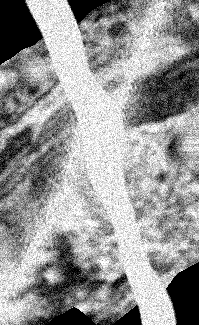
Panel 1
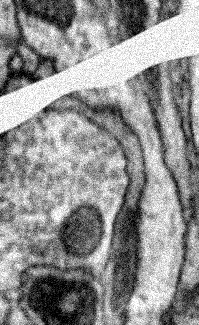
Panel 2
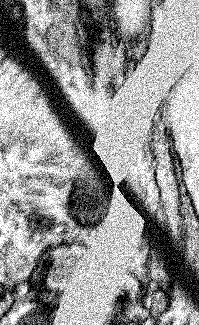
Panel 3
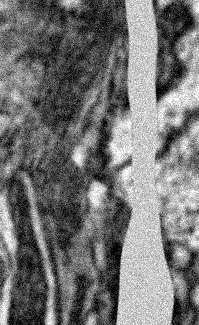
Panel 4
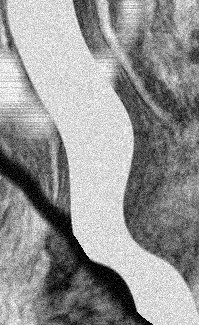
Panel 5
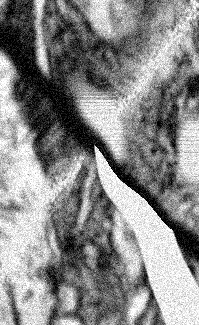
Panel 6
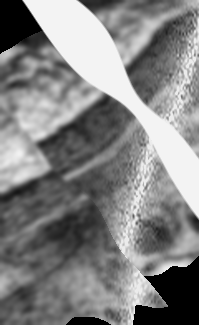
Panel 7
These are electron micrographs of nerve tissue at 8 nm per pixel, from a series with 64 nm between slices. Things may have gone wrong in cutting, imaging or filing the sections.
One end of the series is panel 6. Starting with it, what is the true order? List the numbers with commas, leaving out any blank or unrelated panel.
6, 7, 5, 4, 1, 2, 3

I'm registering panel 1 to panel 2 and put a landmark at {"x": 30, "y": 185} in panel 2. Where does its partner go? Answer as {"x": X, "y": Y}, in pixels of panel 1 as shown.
{"x": 161, "y": 219}

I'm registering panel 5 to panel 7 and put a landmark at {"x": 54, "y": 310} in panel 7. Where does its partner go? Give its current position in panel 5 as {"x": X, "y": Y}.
{"x": 194, "y": 238}

